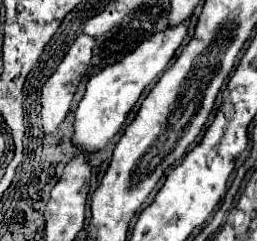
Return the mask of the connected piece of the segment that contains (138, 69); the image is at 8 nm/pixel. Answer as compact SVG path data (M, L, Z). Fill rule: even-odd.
M187 18L183 24L169 26L163 32L149 36L133 52L129 52L123 60L109 64L107 68L103 68L101 72L97 72L89 78L87 92L75 112L73 142L77 144L77 150L81 150L83 154L99 150L121 130L121 124L125 122L129 110L135 106L135 102L139 100L143 90L153 80L157 80L159 74L169 66L171 58L175 56L175 50L181 46L183 38L187 36L189 22L191 22L191 18Z

